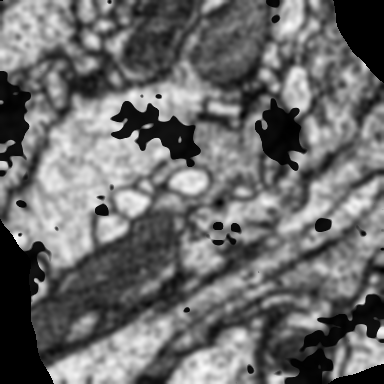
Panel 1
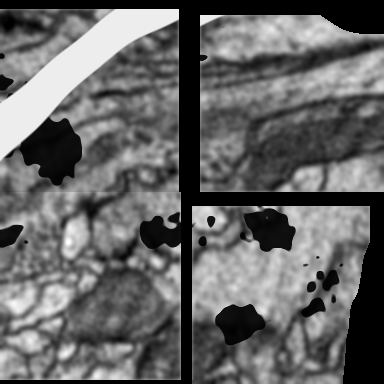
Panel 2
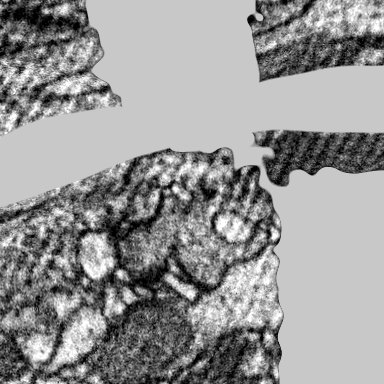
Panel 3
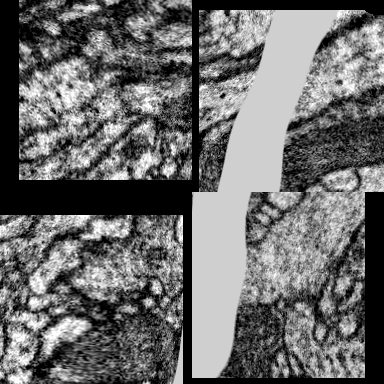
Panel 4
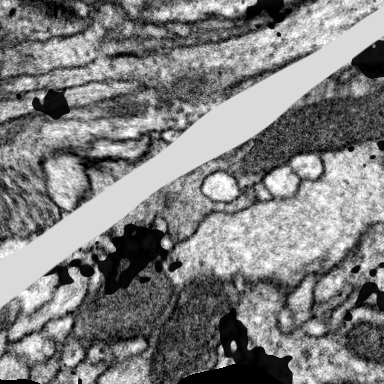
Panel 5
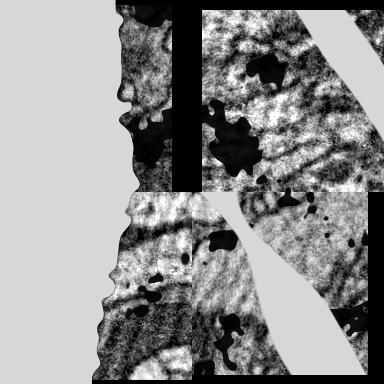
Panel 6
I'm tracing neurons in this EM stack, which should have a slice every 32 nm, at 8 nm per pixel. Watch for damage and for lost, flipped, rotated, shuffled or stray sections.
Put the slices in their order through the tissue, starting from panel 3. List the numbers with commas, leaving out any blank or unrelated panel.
3, 1, 2, 5, 4, 6

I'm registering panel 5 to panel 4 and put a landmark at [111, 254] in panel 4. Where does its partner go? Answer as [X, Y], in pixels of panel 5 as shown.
[116, 171]

